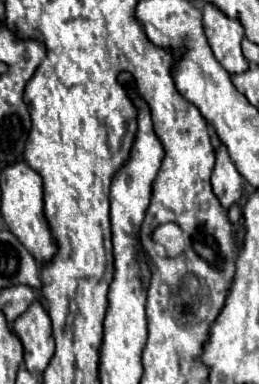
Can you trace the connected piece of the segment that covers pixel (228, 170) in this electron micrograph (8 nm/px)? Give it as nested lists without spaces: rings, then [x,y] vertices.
[[[224,145],[216,151],[216,165],[212,173],[212,191],[224,209],[242,199],[242,175],[234,167]]]

